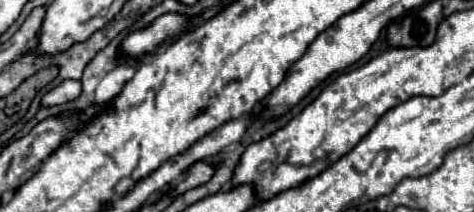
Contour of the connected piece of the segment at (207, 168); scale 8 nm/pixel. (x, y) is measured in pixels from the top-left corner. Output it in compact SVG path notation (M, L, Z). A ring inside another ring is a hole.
M196 162L190 170L188 170L188 176L184 176L184 180L180 180L176 186L174 186L174 194L182 194L194 186L200 186L200 184L206 184L214 174L214 166L206 164L206 162Z

